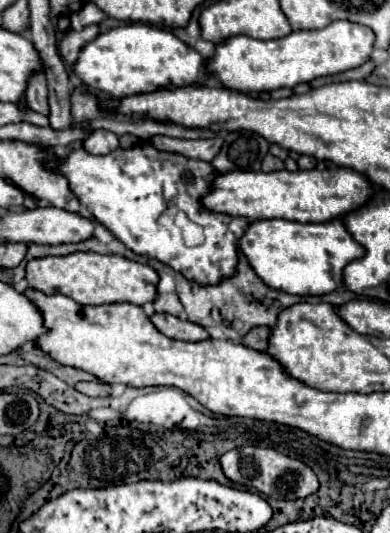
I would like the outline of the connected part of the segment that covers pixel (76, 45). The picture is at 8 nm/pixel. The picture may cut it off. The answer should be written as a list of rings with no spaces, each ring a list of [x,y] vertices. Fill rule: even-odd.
[[[94,24],[94,26],[86,26],[86,28],[80,30],[80,32],[68,30],[68,32],[64,34],[64,38],[62,38],[62,42],[60,42],[60,56],[62,56],[62,60],[66,62],[68,68],[72,68],[72,66],[76,64],[80,50],[82,50],[88,42],[92,42],[98,34],[100,34],[100,26],[96,26],[96,24]]]

